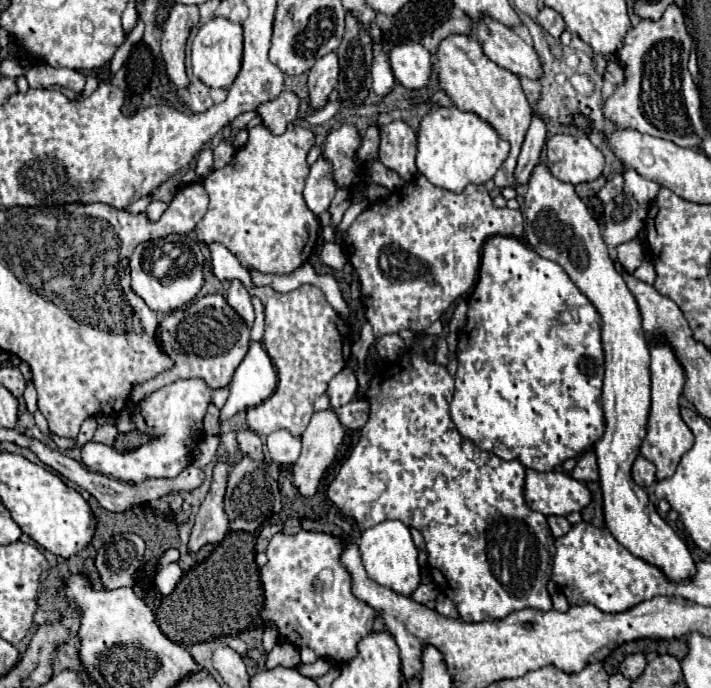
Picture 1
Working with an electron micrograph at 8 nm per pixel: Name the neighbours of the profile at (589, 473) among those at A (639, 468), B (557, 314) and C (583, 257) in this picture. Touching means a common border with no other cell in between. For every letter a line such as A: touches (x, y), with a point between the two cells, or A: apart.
A: apart
B: touches (584, 453)
C: touches (597, 463)

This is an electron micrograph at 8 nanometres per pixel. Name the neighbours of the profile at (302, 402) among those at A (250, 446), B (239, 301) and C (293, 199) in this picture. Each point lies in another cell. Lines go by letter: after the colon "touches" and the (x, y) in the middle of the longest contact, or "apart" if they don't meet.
A: touches (253, 430)
B: touches (243, 285)
C: touches (232, 254)

